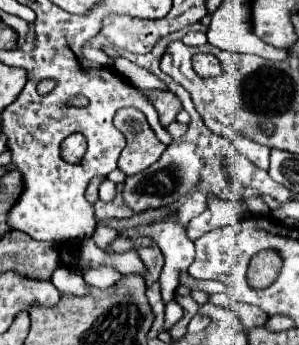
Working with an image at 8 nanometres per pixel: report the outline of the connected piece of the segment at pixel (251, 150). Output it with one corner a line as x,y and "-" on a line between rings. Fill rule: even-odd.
236,138
234,140
236,148
240,154
244,154
252,164
256,164
258,168
262,170
268,170
268,156
270,156
270,148
268,146
262,146
254,140
248,140
248,138

